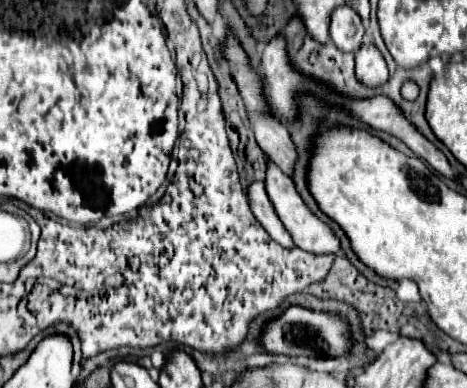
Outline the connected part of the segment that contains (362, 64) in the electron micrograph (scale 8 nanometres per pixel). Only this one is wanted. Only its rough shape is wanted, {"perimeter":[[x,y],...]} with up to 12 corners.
{"perimeter":[[368,41],[356,51],[356,77],[368,89],[388,81],[384,57]]}

